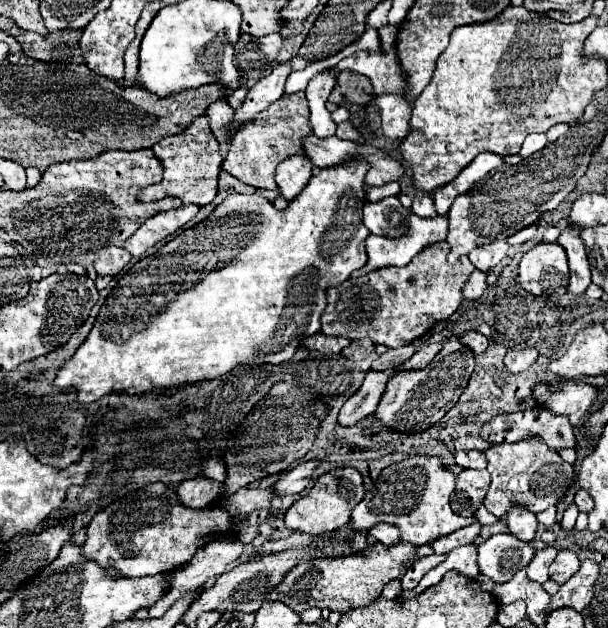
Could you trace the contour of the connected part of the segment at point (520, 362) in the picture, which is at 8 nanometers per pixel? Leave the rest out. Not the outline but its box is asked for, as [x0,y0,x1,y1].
[504,344,538,372]

